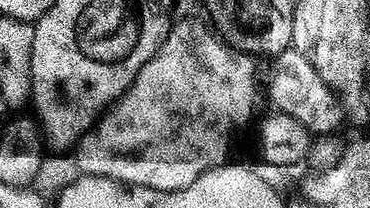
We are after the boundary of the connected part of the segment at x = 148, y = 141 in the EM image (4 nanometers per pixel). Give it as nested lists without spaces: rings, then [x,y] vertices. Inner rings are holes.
[[[187,30],[170,31],[159,51],[137,72],[133,84],[79,139],[73,155],[83,174],[112,178],[128,186],[154,190],[180,190],[213,166],[224,165],[231,150],[231,133],[250,118],[259,106],[261,86],[255,79],[256,59],[232,48],[218,33],[203,34],[190,50]]]

